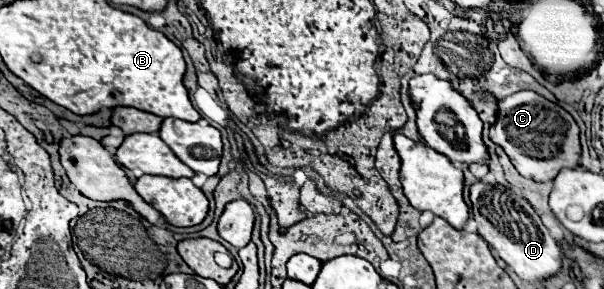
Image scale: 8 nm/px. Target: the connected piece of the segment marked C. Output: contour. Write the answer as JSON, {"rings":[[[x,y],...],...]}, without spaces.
{"rings":[[[523,90],[499,100],[497,120],[489,128],[489,138],[505,150],[521,176],[535,182],[553,180],[561,168],[577,168],[581,158],[579,126],[573,116],[557,102],[551,102],[531,90]]]}

